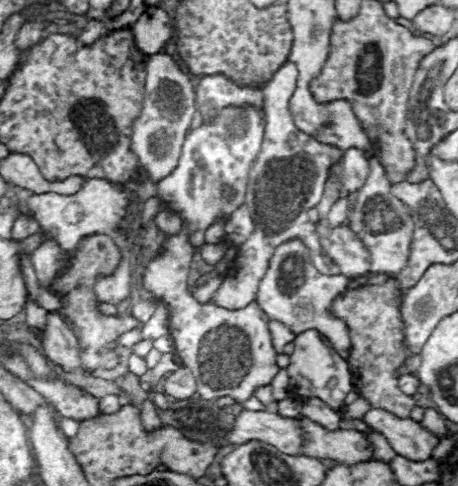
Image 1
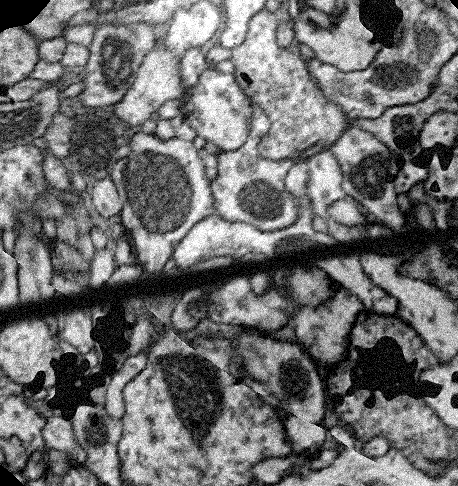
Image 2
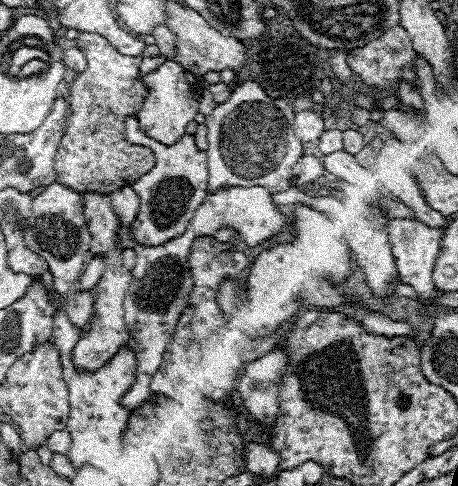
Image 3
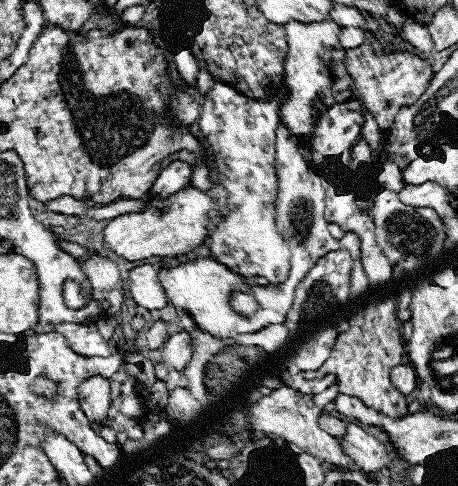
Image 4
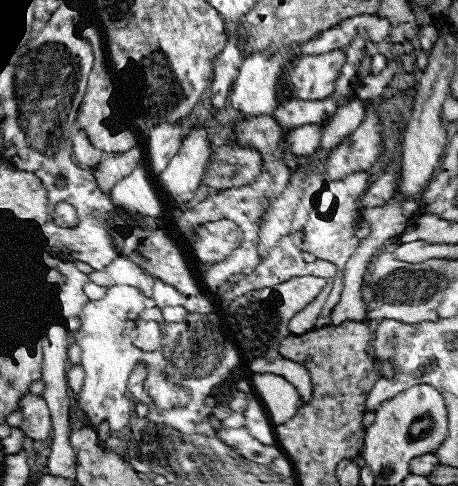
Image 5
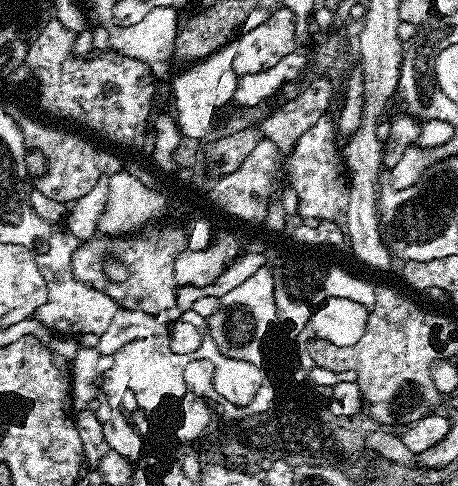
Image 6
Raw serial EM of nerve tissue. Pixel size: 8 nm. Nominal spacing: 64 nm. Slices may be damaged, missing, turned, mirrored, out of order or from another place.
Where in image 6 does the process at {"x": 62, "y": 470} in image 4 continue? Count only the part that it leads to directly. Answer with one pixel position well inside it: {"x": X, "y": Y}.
{"x": 115, "y": 471}

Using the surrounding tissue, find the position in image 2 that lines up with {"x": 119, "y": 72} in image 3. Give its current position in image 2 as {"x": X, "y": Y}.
{"x": 249, "y": 58}

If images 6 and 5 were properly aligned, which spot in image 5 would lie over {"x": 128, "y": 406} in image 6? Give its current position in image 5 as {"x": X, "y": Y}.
{"x": 71, "y": 367}

